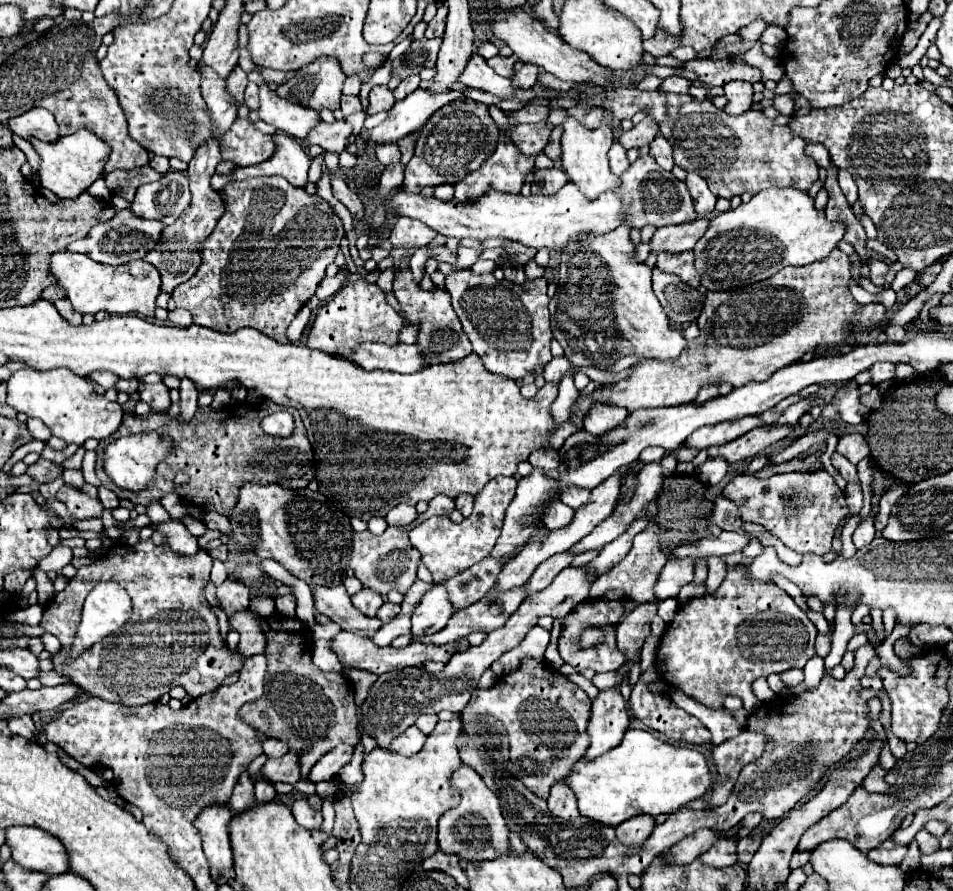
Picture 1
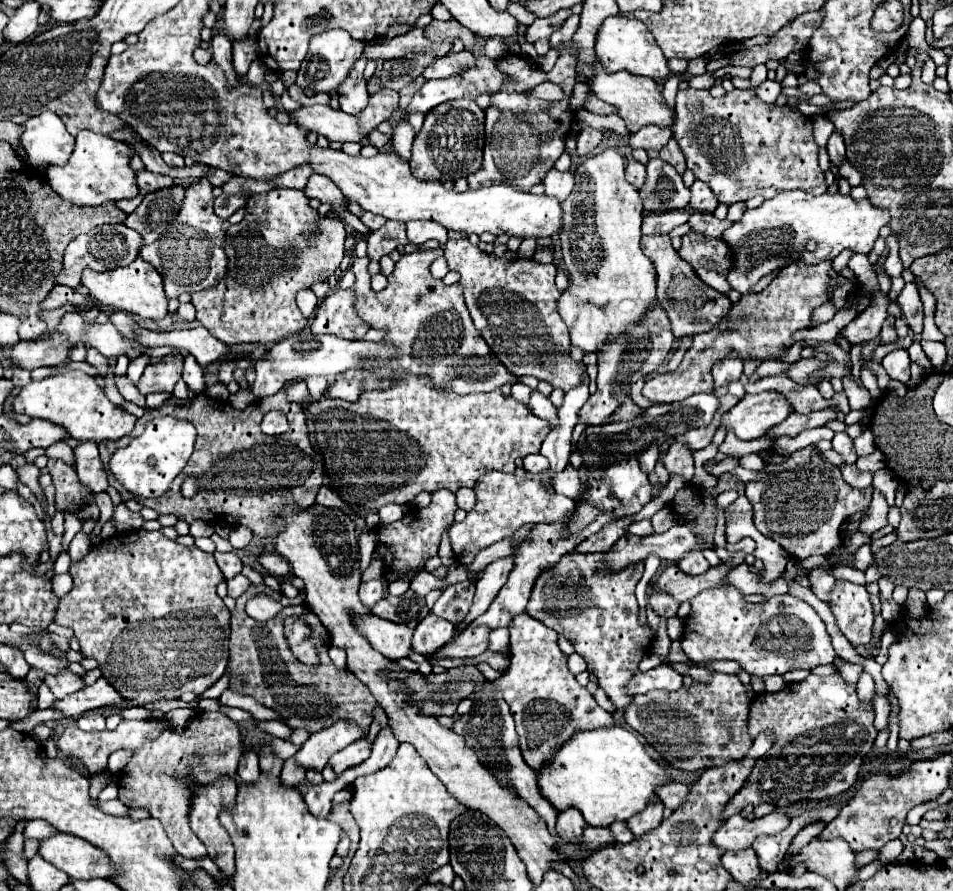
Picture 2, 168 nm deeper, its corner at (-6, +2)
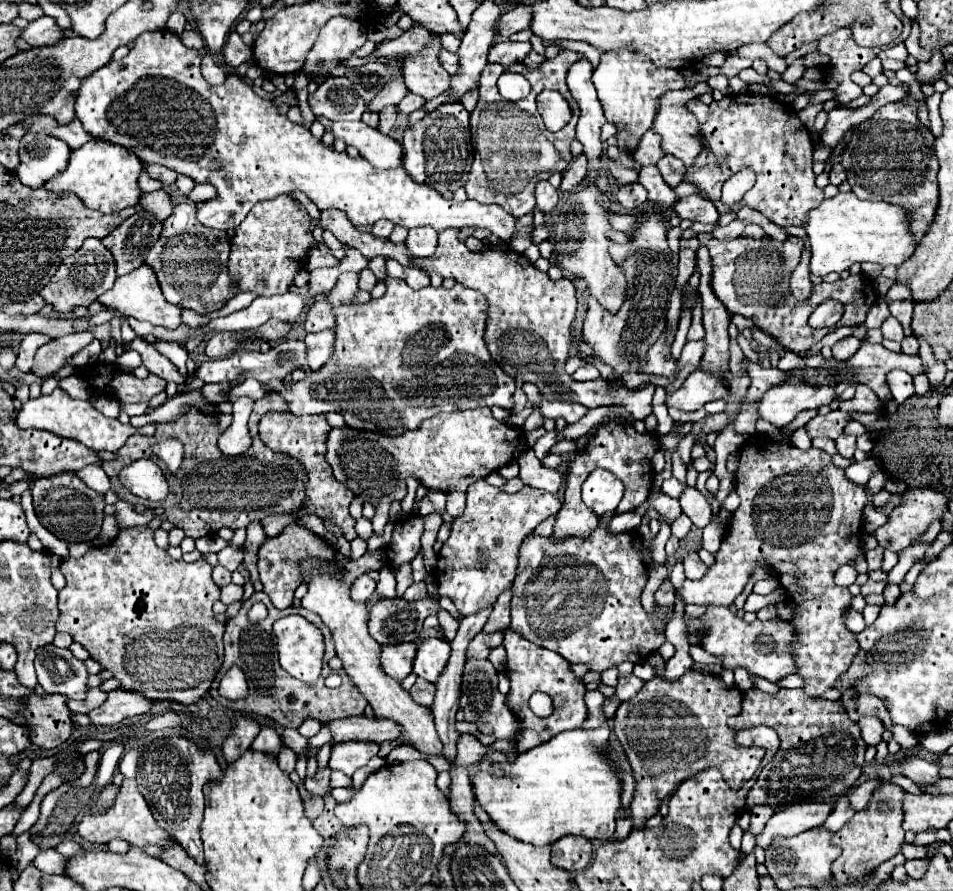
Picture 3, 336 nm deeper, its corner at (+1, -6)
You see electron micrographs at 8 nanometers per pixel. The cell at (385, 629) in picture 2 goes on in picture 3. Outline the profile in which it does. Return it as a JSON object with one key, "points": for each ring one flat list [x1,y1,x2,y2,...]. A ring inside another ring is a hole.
{"points":[[415,642,383,646,381,652,383,670,397,682,403,682,413,672,411,668,413,660,415,660]]}

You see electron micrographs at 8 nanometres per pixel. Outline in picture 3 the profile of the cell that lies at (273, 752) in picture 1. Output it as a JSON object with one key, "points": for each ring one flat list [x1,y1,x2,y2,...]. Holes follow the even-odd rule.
{"points":[[307,718,307,720,299,726,299,732,301,732,303,736,307,736,307,738,313,738,313,736,319,732,319,728,321,728,321,722,319,722,319,720]]}

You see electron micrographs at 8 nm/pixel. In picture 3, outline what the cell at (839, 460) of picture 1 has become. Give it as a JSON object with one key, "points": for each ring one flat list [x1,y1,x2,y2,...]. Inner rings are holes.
{"points":[[843,434,841,438,837,438,835,442,837,442,837,450,839,450,839,454,841,456,845,456,845,458,853,458,853,452,855,452,855,436,849,436,849,434]]}

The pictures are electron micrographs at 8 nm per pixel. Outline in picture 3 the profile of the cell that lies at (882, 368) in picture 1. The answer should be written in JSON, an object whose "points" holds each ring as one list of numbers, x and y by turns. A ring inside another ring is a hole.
{"points":[[891,370,887,374,887,384,891,388,893,400,897,400,899,404,903,404,905,400,909,400,911,396,915,396,915,388,913,388,913,376,901,370]]}

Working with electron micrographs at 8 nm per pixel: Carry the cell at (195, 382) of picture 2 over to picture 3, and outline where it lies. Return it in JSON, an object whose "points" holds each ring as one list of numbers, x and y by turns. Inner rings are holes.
{"points":[[155,340,155,348,163,354,163,356,167,356,177,368,179,368,179,372,183,374,183,376,187,376,187,368,185,368,185,362,187,362,187,352,185,352,185,348,183,346,179,346,177,342,165,342,165,340]]}

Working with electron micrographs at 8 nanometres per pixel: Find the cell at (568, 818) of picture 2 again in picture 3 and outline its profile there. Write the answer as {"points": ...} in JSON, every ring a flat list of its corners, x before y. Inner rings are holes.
{"points":[[563,836,551,846,551,864,567,872,585,870,593,860,593,846,581,836]]}

